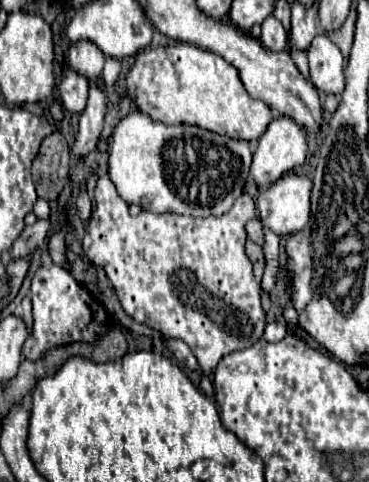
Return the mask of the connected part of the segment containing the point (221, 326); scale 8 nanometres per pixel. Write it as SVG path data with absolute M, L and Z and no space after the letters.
M104 175L98 179L94 199L96 205L84 235L84 253L94 265L104 267L124 311L134 321L160 331L164 337L182 339L196 355L204 375L214 371L224 355L250 347L262 337L266 317L260 305L260 285L254 281L252 263L244 251L244 225L256 217L256 205L248 193L242 193L234 201L234 207L220 217L174 213L140 213L138 217L132 217L128 213L128 205L116 193L110 177Z

